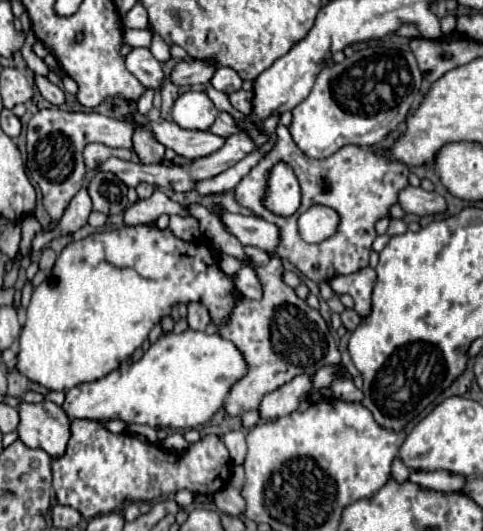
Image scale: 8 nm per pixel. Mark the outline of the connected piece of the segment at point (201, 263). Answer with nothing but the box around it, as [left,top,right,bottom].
[16,225,240,391]

